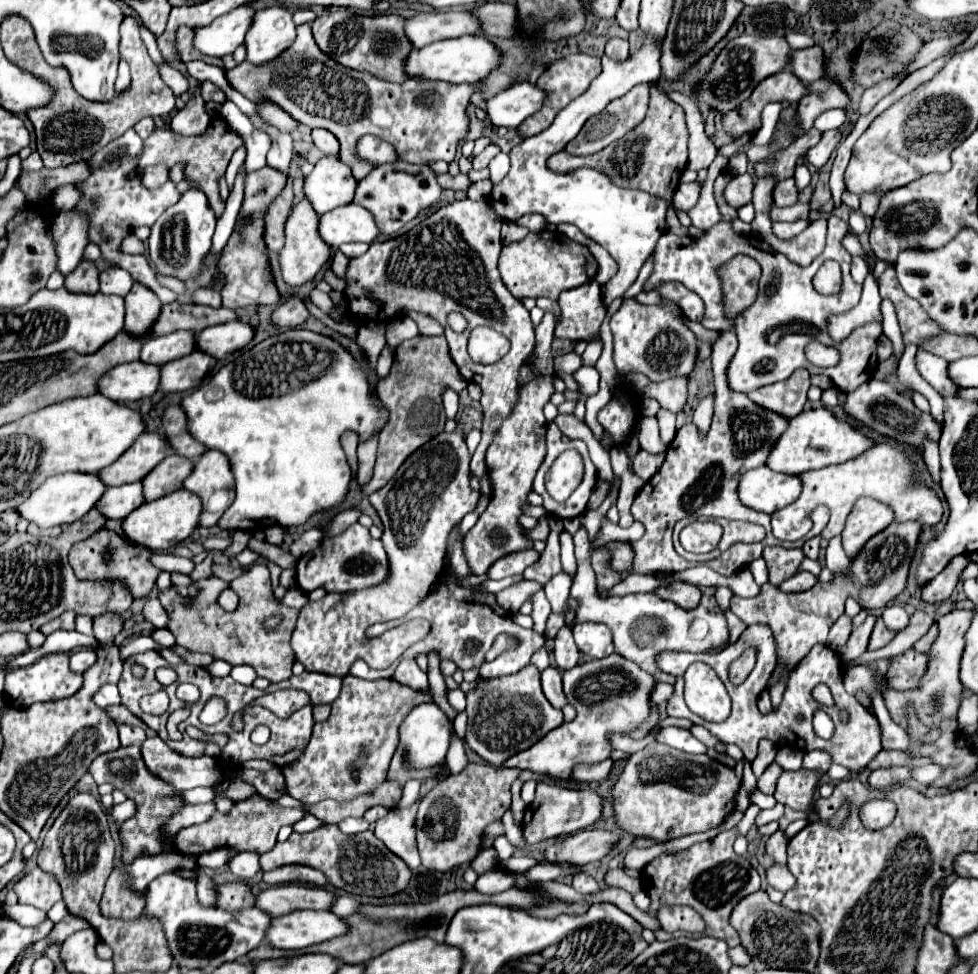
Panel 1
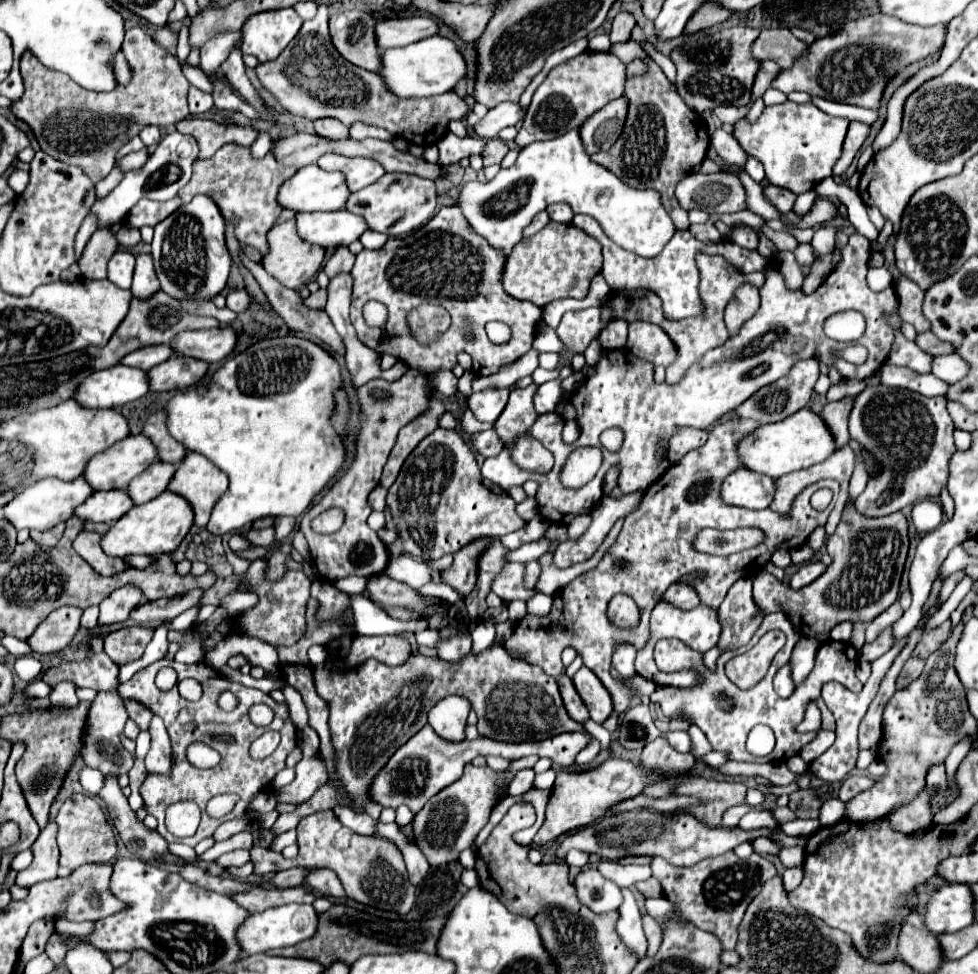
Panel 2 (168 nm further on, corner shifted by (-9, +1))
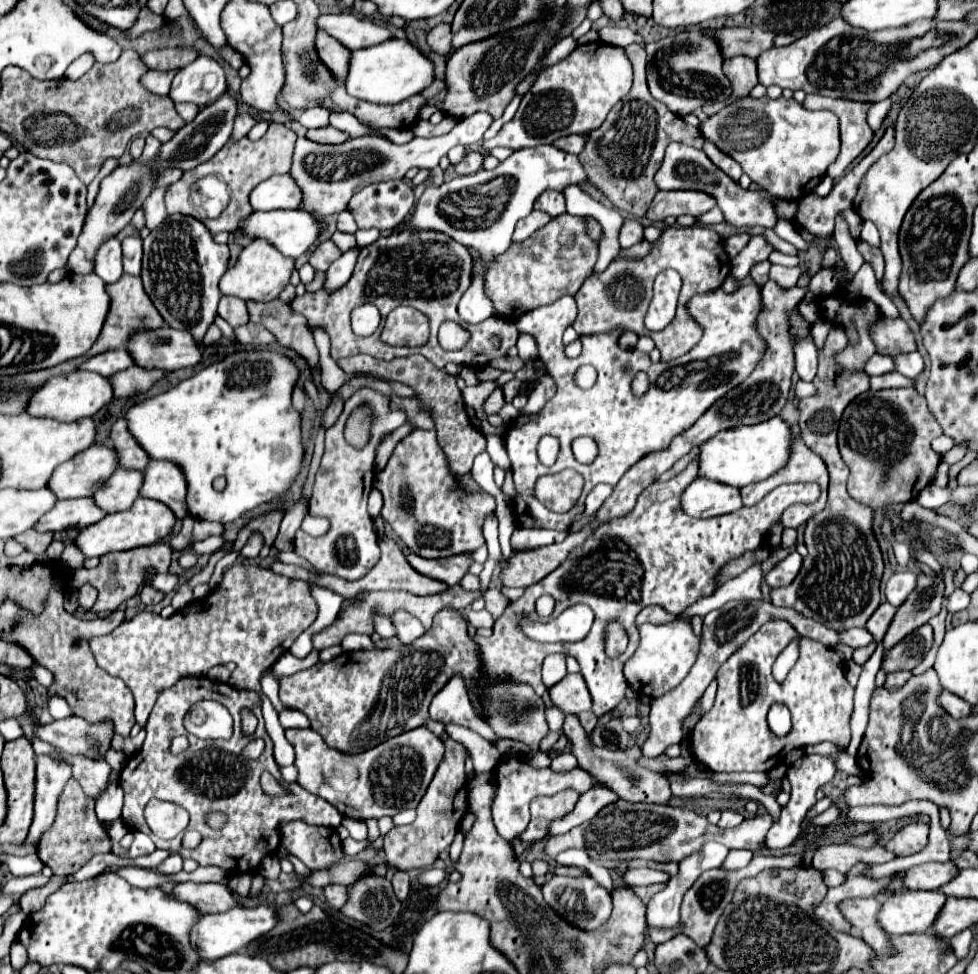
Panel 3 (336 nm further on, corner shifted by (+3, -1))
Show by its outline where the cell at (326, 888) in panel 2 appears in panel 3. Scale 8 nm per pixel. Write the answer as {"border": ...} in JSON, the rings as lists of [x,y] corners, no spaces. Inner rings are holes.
{"border":[[[327,885],[323,889],[323,895],[327,899],[327,903],[333,907],[333,909],[341,909],[343,903],[347,901],[347,887],[345,885]]]}

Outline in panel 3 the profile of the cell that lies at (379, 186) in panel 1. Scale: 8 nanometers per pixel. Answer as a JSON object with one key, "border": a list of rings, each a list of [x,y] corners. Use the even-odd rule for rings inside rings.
{"border":[[[395,179],[395,181],[381,181],[381,183],[371,183],[363,187],[359,193],[351,197],[347,203],[347,211],[353,215],[355,223],[359,229],[397,229],[415,209],[415,195],[413,187],[405,179]]]}

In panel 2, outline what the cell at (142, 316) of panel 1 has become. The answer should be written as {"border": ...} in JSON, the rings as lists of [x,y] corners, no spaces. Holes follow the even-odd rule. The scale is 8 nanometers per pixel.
{"border":[[[149,253],[137,255],[137,265],[135,265],[135,275],[133,275],[133,287],[131,293],[135,297],[149,297],[159,289],[159,279],[153,269],[153,259]]]}

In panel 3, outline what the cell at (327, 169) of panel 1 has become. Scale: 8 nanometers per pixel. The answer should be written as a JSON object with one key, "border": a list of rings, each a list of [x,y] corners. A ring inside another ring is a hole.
{"border":[[[273,175],[259,183],[251,193],[251,205],[255,211],[273,209],[297,209],[303,201],[303,191],[297,187],[295,179],[287,175]]]}

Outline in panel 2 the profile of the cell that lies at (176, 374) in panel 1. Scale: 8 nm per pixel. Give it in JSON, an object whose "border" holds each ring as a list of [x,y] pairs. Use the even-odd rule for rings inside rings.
{"border":[[[173,355],[161,365],[155,365],[149,373],[149,389],[151,391],[179,391],[189,389],[201,381],[209,363],[199,359],[187,359]]]}

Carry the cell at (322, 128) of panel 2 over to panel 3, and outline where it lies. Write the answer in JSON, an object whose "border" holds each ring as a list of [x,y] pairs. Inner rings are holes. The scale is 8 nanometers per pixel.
{"border":[[[319,107],[307,109],[307,111],[301,113],[299,123],[301,123],[305,129],[321,129],[321,127],[327,127],[327,125],[329,125],[329,111],[319,109]]]}

